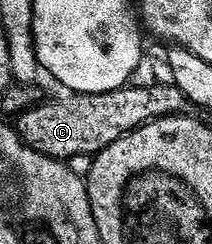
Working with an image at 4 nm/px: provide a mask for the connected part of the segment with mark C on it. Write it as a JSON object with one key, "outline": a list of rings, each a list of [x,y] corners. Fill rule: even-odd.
{"outline":[[[155,84],[152,86],[127,85],[120,90],[103,94],[75,94],[62,98],[59,102],[46,102],[31,106],[16,118],[16,129],[23,144],[30,146],[49,158],[74,160],[100,153],[104,148],[116,144],[126,134],[139,130],[158,118],[177,118],[190,116],[196,108],[172,84]]]}

